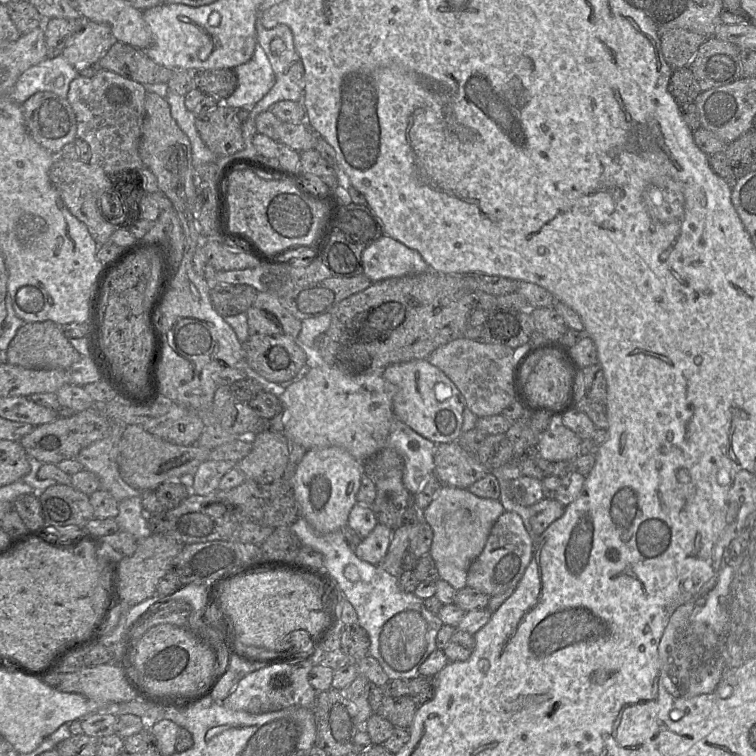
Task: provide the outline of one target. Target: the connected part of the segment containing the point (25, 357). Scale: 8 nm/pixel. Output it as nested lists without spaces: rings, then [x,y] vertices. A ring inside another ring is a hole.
[[[52,321],[24,323],[17,330],[6,351],[8,363],[37,370],[68,369],[81,358],[59,326]]]

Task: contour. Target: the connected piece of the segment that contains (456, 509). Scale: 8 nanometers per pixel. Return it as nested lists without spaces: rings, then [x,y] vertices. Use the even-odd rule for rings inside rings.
[[[452,486],[441,487],[433,501],[421,511],[421,519],[428,523],[433,531],[429,555],[435,562],[439,579],[448,582],[457,591],[467,586],[470,565],[483,551],[495,522],[505,511],[499,499],[480,498],[472,494],[468,489]]]

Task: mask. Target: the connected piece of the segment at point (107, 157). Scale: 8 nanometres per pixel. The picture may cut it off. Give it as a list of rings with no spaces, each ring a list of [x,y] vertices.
[[[105,69],[93,77],[79,75],[69,85],[66,99],[76,116],[77,137],[90,148],[89,163],[99,166],[108,176],[145,167],[139,155],[139,143],[145,117],[146,94],[141,83]]]

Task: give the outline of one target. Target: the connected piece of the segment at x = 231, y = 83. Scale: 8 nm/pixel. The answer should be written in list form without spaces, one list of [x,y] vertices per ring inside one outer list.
[[[206,69],[195,72],[195,86],[204,94],[227,98],[237,87],[233,69]]]

